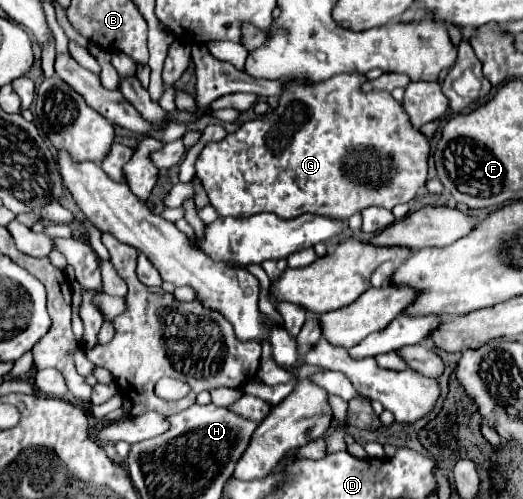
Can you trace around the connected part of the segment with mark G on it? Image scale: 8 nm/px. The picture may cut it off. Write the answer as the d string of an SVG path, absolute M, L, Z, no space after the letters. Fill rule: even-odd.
M340 73L318 83L306 79L286 81L286 89L272 113L244 123L238 131L218 143L208 143L196 159L196 175L218 215L250 217L260 211L270 211L282 219L312 213L348 221L354 213L370 205L392 209L400 203L412 201L418 189L426 185L430 143L420 129L410 123L400 101L388 91L374 89L364 93L364 81L366 77L362 73ZM278 145L280 151L274 153L274 147Z

